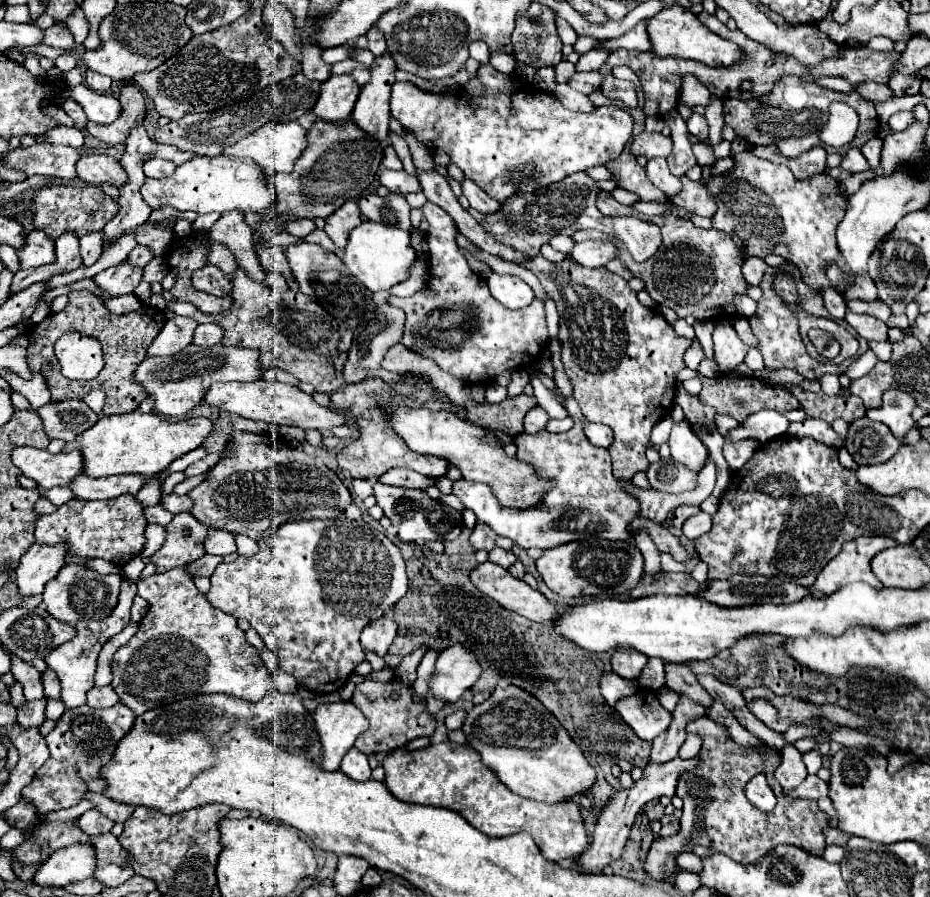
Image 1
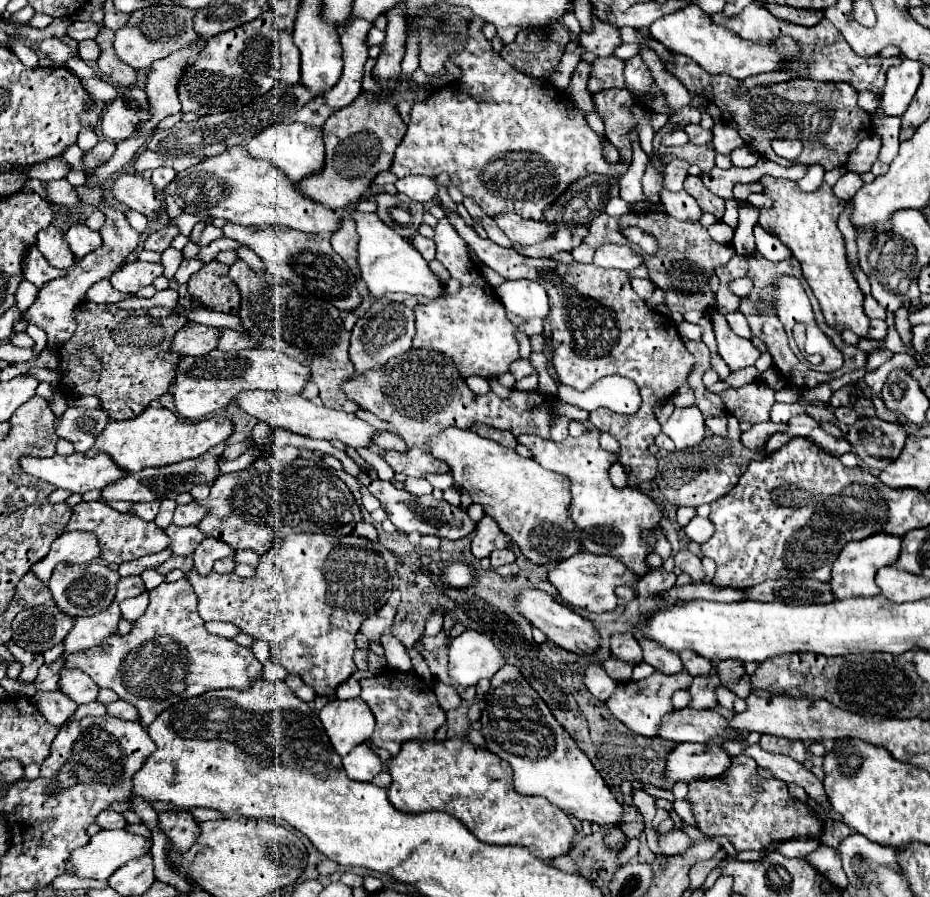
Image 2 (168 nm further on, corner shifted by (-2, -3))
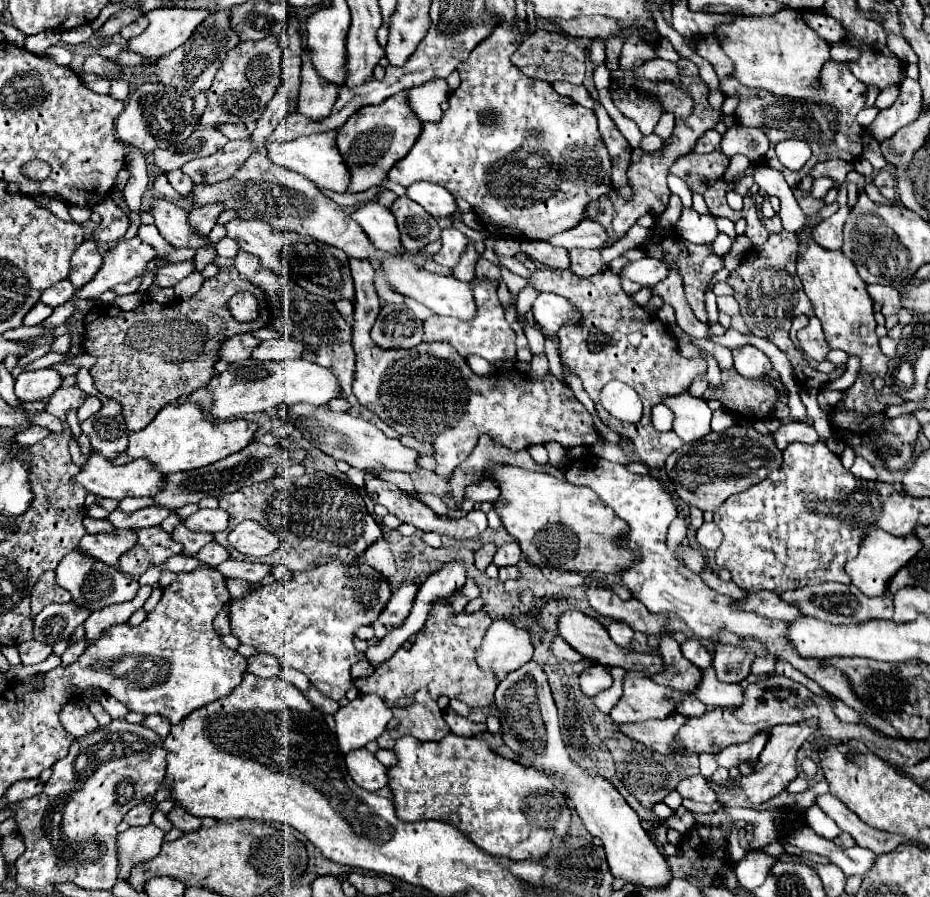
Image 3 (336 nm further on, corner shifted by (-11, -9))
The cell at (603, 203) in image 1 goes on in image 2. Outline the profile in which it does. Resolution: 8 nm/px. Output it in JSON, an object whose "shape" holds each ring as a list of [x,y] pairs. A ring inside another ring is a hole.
{"shape":[[[630,211],[622,217],[610,217],[602,213],[592,221],[584,243],[592,247],[614,243],[614,237],[622,237],[624,227],[648,229],[656,237],[658,249],[654,255],[646,255],[648,259],[646,263],[648,263],[648,273],[652,283],[666,293],[666,305],[670,311],[678,311],[678,313],[706,311],[714,303],[714,295],[708,287],[708,277],[714,273],[716,267],[726,265],[736,255],[734,247],[712,241],[706,227],[702,227],[700,223],[674,221],[674,217],[660,211],[644,211],[644,213]]]}

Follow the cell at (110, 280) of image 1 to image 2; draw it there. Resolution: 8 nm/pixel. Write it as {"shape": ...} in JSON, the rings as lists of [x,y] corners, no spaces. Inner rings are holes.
{"shape":[[[132,261],[126,263],[114,277],[110,277],[110,283],[116,291],[122,293],[134,293],[140,291],[146,285],[152,285],[156,277],[160,277],[164,267],[160,263],[144,263],[144,261]]]}

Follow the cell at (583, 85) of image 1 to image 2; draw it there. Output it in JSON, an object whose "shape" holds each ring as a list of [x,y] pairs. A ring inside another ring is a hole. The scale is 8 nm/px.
{"shape":[[[616,57],[608,59],[596,59],[592,61],[592,71],[590,71],[590,81],[588,87],[592,93],[604,91],[604,89],[626,89],[626,79],[624,79],[624,61]]]}

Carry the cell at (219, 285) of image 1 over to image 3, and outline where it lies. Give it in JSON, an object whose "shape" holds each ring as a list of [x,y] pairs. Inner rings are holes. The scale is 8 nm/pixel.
{"shape":[[[223,267],[215,277],[205,279],[201,289],[185,301],[163,305],[147,301],[131,311],[97,303],[85,315],[85,337],[81,347],[97,359],[91,367],[97,391],[123,407],[123,419],[129,431],[139,431],[147,427],[165,405],[211,381],[215,375],[213,365],[217,361],[217,347],[223,339],[265,327],[267,321],[269,315],[261,289],[241,279],[235,267]],[[243,291],[259,297],[261,305],[261,315],[249,323],[237,321],[227,305],[235,293]]]}

